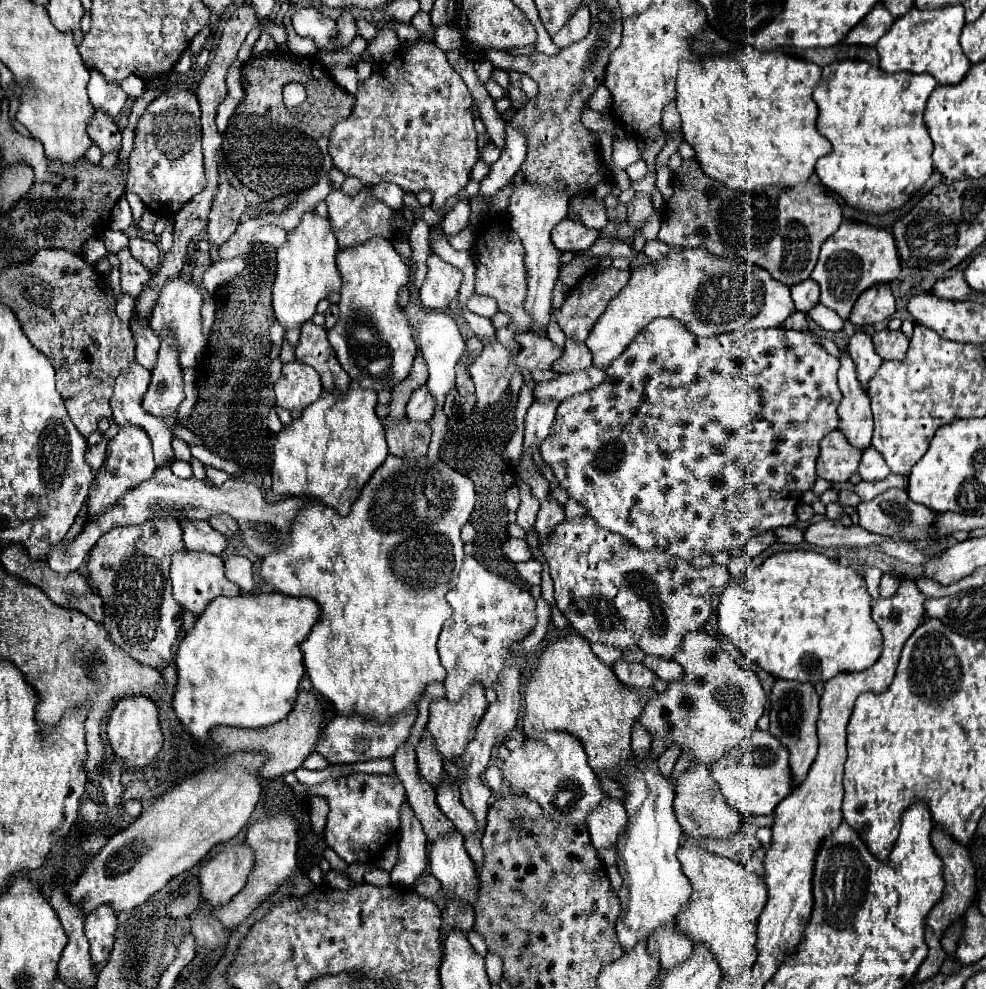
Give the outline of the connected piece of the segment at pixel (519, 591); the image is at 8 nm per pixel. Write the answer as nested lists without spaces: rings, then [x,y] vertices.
[[[467,556],[459,572],[457,586],[447,594],[453,610],[439,634],[439,658],[447,670],[445,698],[457,702],[471,684],[479,682],[485,688],[495,688],[499,682],[503,660],[513,642],[525,638],[537,624],[535,598],[513,582],[485,570],[475,558]]]

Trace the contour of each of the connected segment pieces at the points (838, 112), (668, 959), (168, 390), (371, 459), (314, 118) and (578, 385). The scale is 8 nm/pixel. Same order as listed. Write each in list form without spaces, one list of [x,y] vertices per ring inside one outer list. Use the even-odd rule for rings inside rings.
[[[843,60],[825,66],[821,84],[813,94],[819,108],[817,130],[825,134],[825,138],[833,144],[833,152],[819,158],[815,164],[815,174],[819,176],[821,184],[829,192],[839,194],[849,206],[867,214],[883,216],[887,212],[903,208],[905,202],[923,188],[933,172],[933,142],[923,122],[923,112],[927,98],[935,90],[935,86],[937,82],[929,74],[885,74],[881,68],[875,68],[867,62]]]
[[[661,928],[649,936],[647,950],[651,956],[657,956],[663,970],[677,968],[693,954],[693,946],[677,928]]]
[[[161,340],[157,366],[151,372],[151,384],[143,398],[143,408],[159,418],[167,418],[177,412],[183,402],[183,372],[179,366],[179,354],[173,348],[173,340]]]
[[[351,382],[345,394],[323,392],[317,402],[303,410],[301,418],[277,434],[271,490],[279,496],[311,496],[325,506],[333,506],[341,516],[347,516],[373,470],[389,454],[385,428],[375,414],[375,406],[375,390],[365,390],[357,382]]]
[[[269,54],[269,56],[253,56],[243,66],[243,88],[245,100],[237,106],[235,114],[229,120],[229,126],[223,134],[223,154],[229,168],[235,176],[253,192],[257,192],[263,200],[273,200],[277,196],[285,196],[289,192],[301,192],[311,188],[321,176],[333,170],[333,160],[329,156],[329,134],[335,122],[349,116],[355,98],[341,90],[331,76],[327,74],[325,66],[319,62],[317,56],[297,56],[297,54]],[[287,82],[299,82],[307,88],[307,98],[303,104],[295,108],[287,108],[283,104],[283,86]]]
[[[591,366],[589,370],[573,372],[573,374],[561,374],[557,380],[539,382],[533,390],[535,400],[557,400],[563,402],[575,394],[587,392],[595,386],[599,386],[605,380],[605,370]]]

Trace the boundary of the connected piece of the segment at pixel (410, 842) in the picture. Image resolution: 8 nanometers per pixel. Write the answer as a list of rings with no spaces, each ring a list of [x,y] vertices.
[[[409,804],[401,806],[401,842],[399,860],[391,870],[391,882],[397,886],[413,886],[427,868],[425,832]]]

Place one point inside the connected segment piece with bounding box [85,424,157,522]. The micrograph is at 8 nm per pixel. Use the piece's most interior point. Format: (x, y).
(129, 461)

